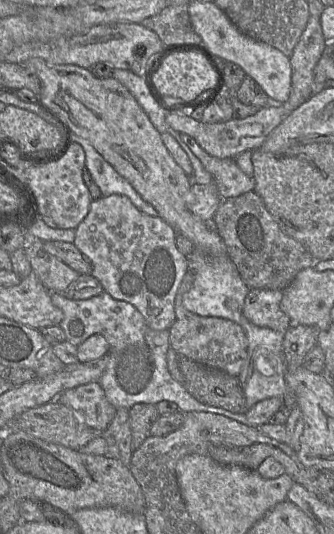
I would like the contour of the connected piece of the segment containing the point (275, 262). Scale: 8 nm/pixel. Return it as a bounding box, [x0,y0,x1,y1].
[212,190,316,291]

